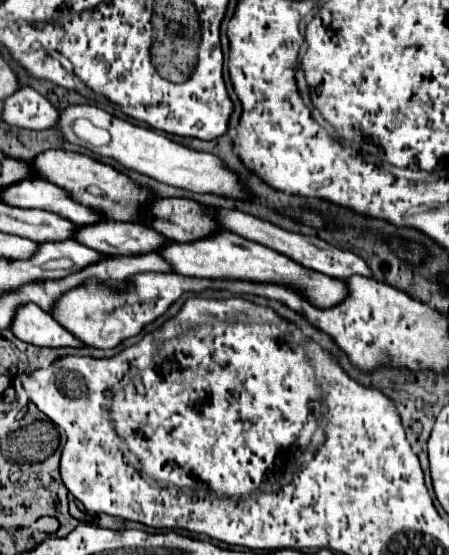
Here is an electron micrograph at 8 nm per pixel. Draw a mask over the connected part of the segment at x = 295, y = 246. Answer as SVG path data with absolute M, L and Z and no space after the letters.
M215 209L215 215L217 215L215 221L217 221L223 229L233 231L233 233L245 237L245 239L257 241L257 243L261 243L261 245L265 245L265 247L271 247L271 249L275 249L275 251L279 251L279 253L291 257L293 261L297 261L297 263L301 263L301 265L305 265L305 267L309 267L309 269L313 269L313 271L319 271L319 273L325 273L325 275L337 277L337 279L347 279L349 275L357 275L357 273L361 273L361 275L365 275L365 277L371 277L371 273L367 271L369 267L365 265L365 261L363 261L361 257L357 257L357 255L351 253L351 251L341 251L341 249L337 249L337 247L325 243L325 241L319 239L319 237L289 233L289 231L285 231L285 229L281 229L281 227L275 227L275 225L269 223L269 221L257 219L257 217L249 215L249 213L237 211L237 209Z

